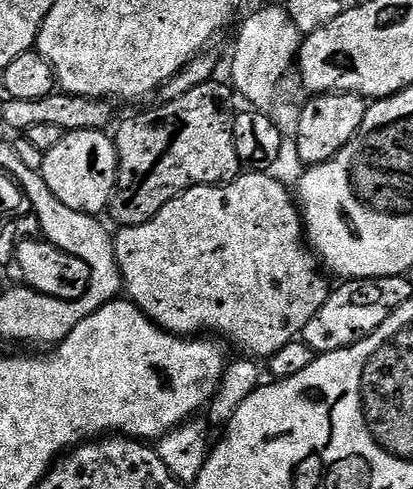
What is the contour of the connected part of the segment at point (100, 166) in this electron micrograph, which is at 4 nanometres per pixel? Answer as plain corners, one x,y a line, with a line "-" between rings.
71,131
68,132
55,145
55,149
45,152
43,169
41,170
43,181
47,189
67,209
75,209
84,215
100,216
108,208
109,202
113,200
113,191
117,187
117,144
112,134
105,131

